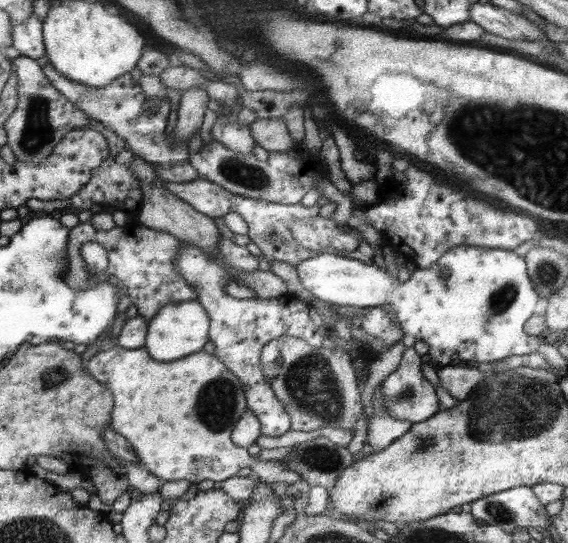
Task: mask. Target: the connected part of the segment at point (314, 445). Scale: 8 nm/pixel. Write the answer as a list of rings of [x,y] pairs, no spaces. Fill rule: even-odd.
[[[319,436],[313,440],[296,444],[290,454],[278,461],[282,462],[287,470],[297,472],[303,480],[307,480],[311,487],[322,486],[330,489],[334,487],[334,482],[337,480],[339,473],[343,472],[343,469],[355,460],[357,460],[357,457],[347,447],[338,447],[331,440]]]

